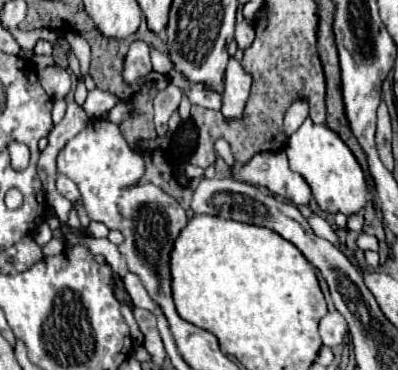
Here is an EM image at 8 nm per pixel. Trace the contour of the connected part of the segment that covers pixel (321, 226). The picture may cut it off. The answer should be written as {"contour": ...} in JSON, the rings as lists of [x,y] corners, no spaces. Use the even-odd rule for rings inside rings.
{"contour":[[[312,215],[310,219],[308,219],[308,223],[310,223],[310,227],[312,227],[312,231],[318,235],[318,237],[322,237],[322,239],[328,239],[332,245],[336,245],[338,249],[340,249],[340,239],[338,239],[338,235],[334,233],[334,229],[322,219],[322,217],[318,217],[318,215]]]}

